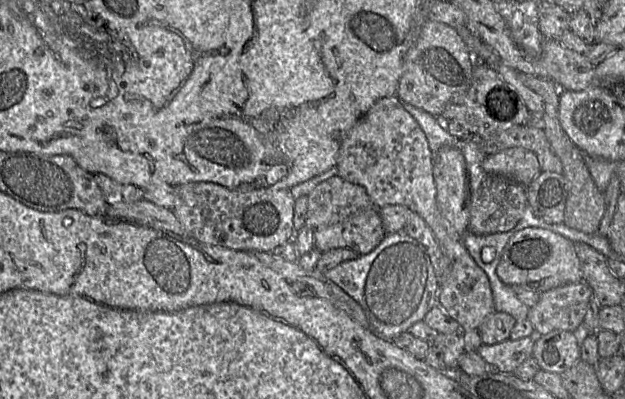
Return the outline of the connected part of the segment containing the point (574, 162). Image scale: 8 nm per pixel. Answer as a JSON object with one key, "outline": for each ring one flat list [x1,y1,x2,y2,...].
{"outline":[[519,74,519,79,525,86,537,93,544,102,544,112,542,114,543,130,552,151,562,162,563,175,567,181,567,200,563,223,588,235,597,234,601,219,605,213,605,197,591,177,585,162,585,155,569,139,560,125,558,115,559,99,561,91,567,90,561,90,552,80,532,75]]}

